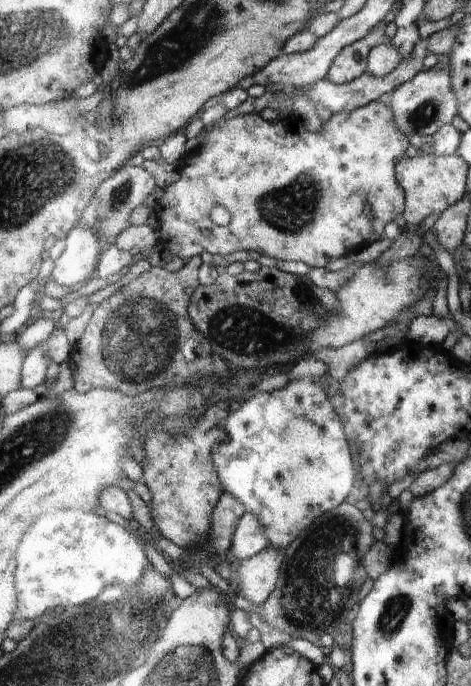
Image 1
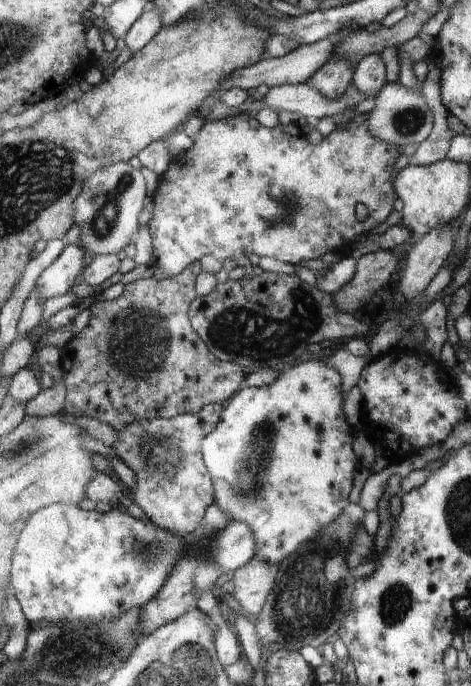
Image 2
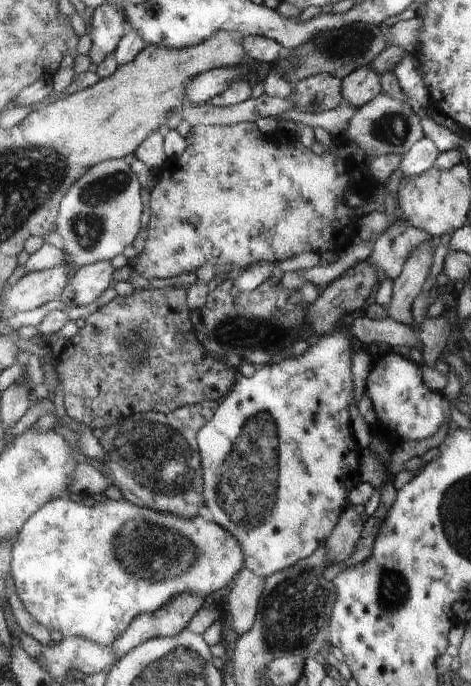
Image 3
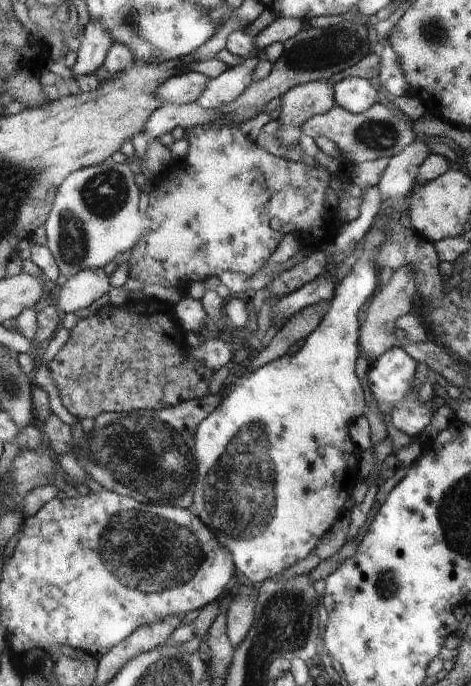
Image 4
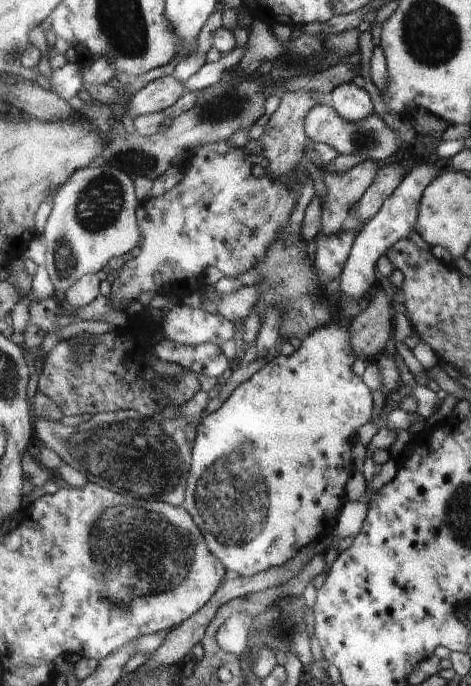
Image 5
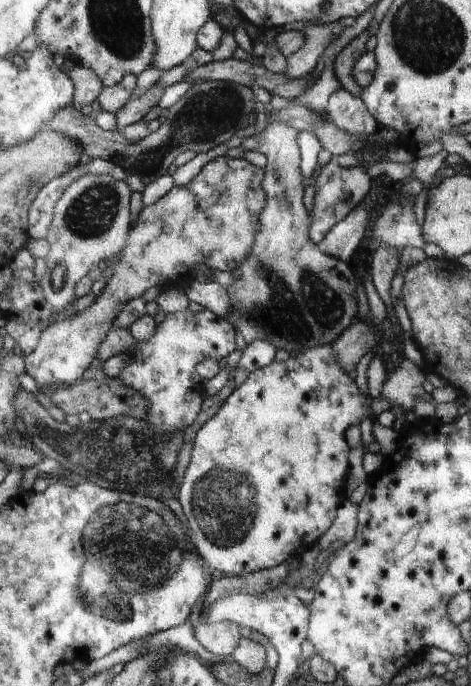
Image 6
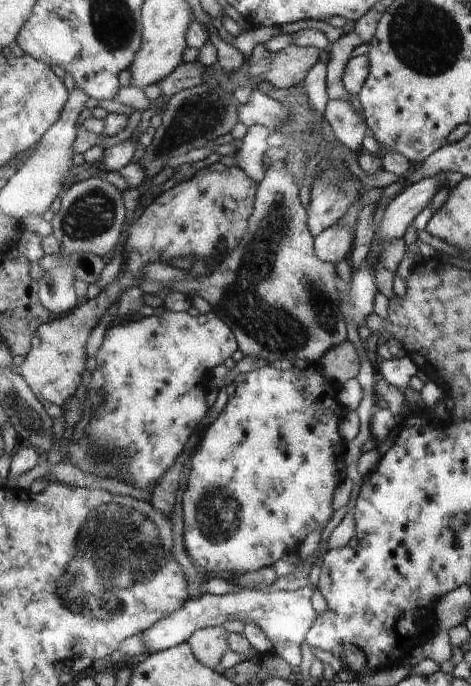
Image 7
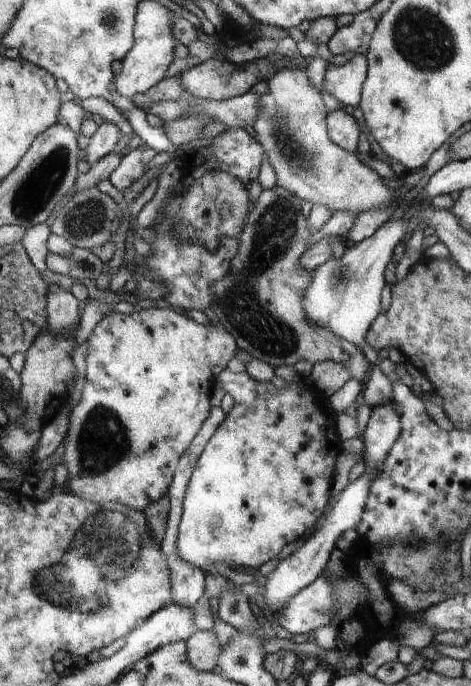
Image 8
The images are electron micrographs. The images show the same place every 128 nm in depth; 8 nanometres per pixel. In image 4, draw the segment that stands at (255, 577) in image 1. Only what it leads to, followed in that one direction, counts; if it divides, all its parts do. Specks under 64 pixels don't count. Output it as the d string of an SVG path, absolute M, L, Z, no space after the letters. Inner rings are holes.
M242 585L227 608L227 635L234 648L245 639L254 620L256 596L253 594L254 588Z

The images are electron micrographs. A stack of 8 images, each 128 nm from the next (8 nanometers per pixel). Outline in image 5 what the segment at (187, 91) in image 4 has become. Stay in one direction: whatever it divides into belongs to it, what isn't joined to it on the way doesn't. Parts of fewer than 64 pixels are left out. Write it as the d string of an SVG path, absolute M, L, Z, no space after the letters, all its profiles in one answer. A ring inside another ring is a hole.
M165 75L155 79L128 98L128 112L132 119L157 113L172 106L185 92L184 82Z

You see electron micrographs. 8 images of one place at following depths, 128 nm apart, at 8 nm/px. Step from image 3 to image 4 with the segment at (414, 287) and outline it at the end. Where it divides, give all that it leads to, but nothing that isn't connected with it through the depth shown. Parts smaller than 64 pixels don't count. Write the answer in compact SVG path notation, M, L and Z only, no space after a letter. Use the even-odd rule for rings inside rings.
M408 265L396 269L389 284L375 292L374 299L367 308L366 323L359 328L359 346L363 355L373 360L386 353L388 348L394 347L394 344L398 344L399 336L394 336L394 322L400 316L410 312L416 289L414 288L414 270Z

